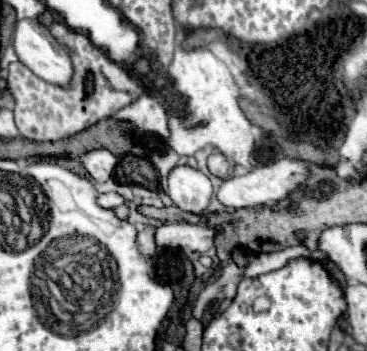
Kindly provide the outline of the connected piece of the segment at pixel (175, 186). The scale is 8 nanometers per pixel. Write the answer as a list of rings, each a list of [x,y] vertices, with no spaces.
[[[174,166],[168,176],[168,196],[184,212],[204,212],[212,198],[212,184],[198,168]]]

